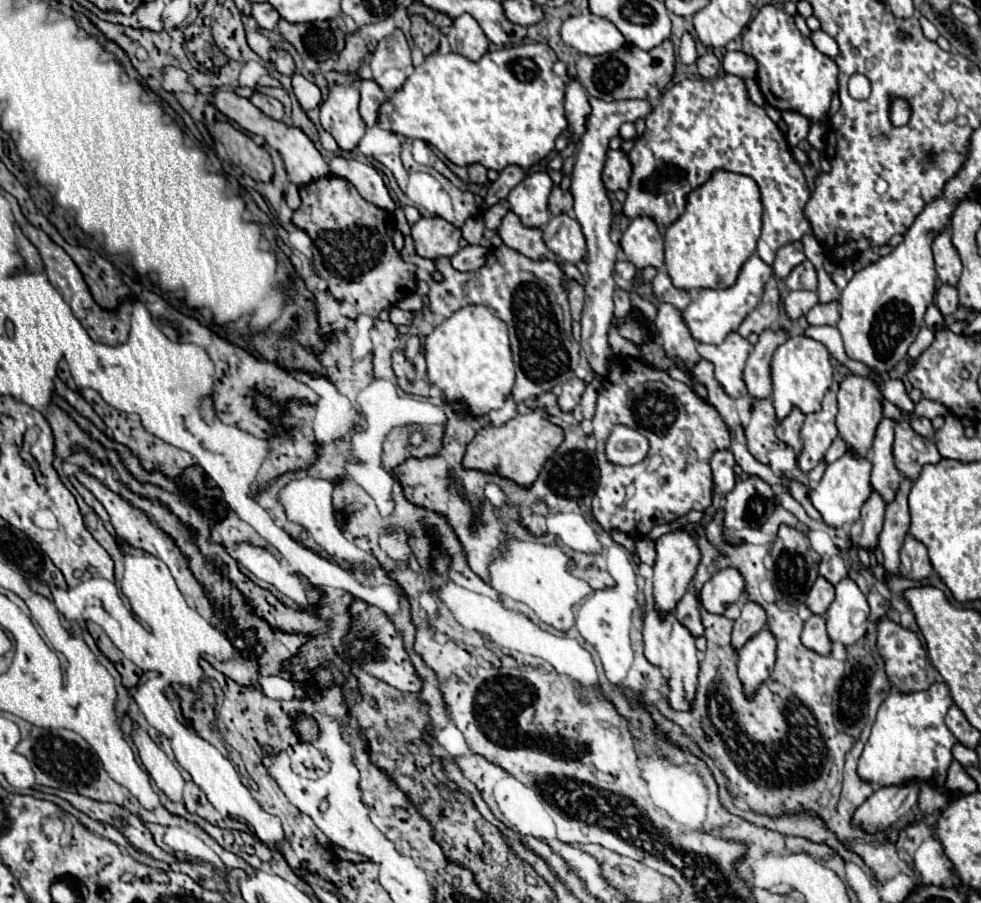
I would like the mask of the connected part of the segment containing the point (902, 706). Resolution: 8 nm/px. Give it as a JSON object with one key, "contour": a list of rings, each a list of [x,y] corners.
{"contour":[[[933,682],[927,690],[901,694],[891,690],[877,712],[877,720],[871,728],[869,740],[859,760],[859,776],[877,786],[901,784],[905,780],[921,778],[943,784],[945,772],[953,762],[951,748],[957,738],[945,726],[945,714],[951,708],[953,698],[945,682]]]}

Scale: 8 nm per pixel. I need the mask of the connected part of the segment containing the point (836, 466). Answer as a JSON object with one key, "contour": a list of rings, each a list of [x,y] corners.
{"contour":[[[851,448],[839,460],[835,460],[827,466],[821,482],[809,494],[813,506],[821,512],[825,524],[841,528],[843,524],[857,520],[863,502],[869,498],[869,494],[873,490],[869,476],[871,476],[871,462],[867,458],[857,456],[857,452],[853,452]]]}

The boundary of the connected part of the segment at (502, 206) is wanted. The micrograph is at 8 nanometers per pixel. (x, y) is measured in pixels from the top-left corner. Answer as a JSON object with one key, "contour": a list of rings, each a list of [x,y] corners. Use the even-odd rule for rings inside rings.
{"contour":[[[501,200],[501,202],[497,202],[495,206],[487,208],[487,210],[485,210],[485,214],[483,214],[485,226],[487,226],[489,230],[497,230],[497,228],[499,228],[499,224],[501,224],[501,218],[507,214],[507,210],[509,210],[507,200]]]}

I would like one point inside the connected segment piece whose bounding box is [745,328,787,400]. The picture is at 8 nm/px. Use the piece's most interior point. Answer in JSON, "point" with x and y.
{"point":[757,370]}

